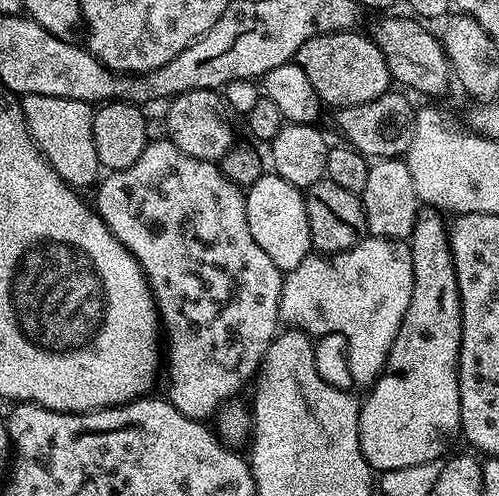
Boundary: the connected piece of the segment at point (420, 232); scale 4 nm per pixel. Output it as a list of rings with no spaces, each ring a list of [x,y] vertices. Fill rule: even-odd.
[[[435,210],[420,211],[413,226],[413,234],[409,238],[411,253],[413,254],[413,298],[409,298],[409,310],[405,310],[405,318],[401,322],[401,330],[397,330],[397,338],[391,347],[391,353],[387,355],[387,365],[383,372],[370,385],[367,401],[362,401],[359,409],[359,441],[361,442],[361,454],[370,462],[372,469],[385,473],[389,470],[397,470],[399,467],[416,466],[421,463],[433,462],[440,459],[443,451],[451,444],[454,436],[460,435],[459,419],[461,418],[461,402],[459,401],[459,347],[461,346],[461,330],[463,329],[463,315],[461,314],[461,302],[459,301],[459,287],[457,286],[457,274],[451,257],[451,237],[448,225],[443,224],[444,217]]]

